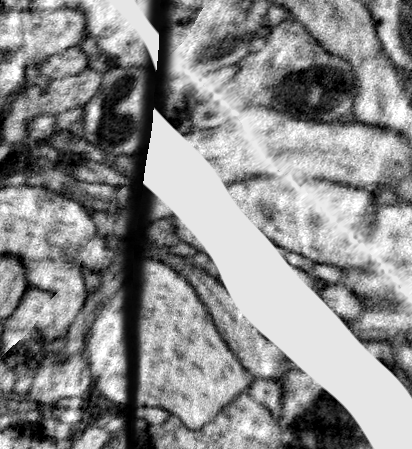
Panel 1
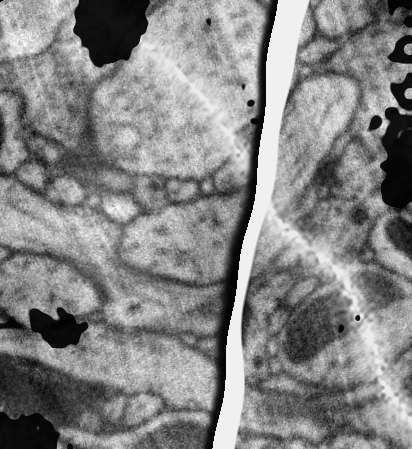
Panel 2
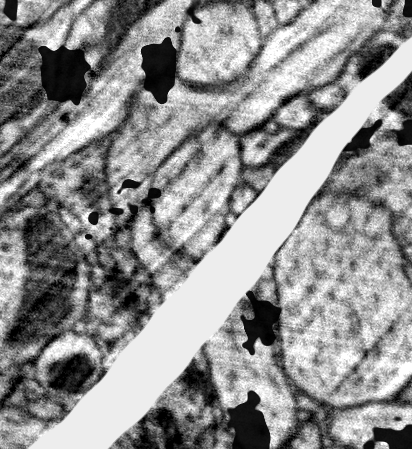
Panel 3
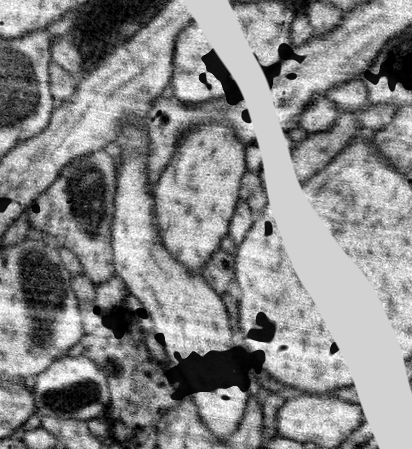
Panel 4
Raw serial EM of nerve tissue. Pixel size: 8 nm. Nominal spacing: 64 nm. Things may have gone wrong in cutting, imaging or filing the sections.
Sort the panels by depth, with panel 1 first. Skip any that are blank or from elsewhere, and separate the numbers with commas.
1, 4, 2, 3

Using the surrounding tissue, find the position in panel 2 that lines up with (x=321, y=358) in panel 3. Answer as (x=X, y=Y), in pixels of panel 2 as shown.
(x=252, y=72)

